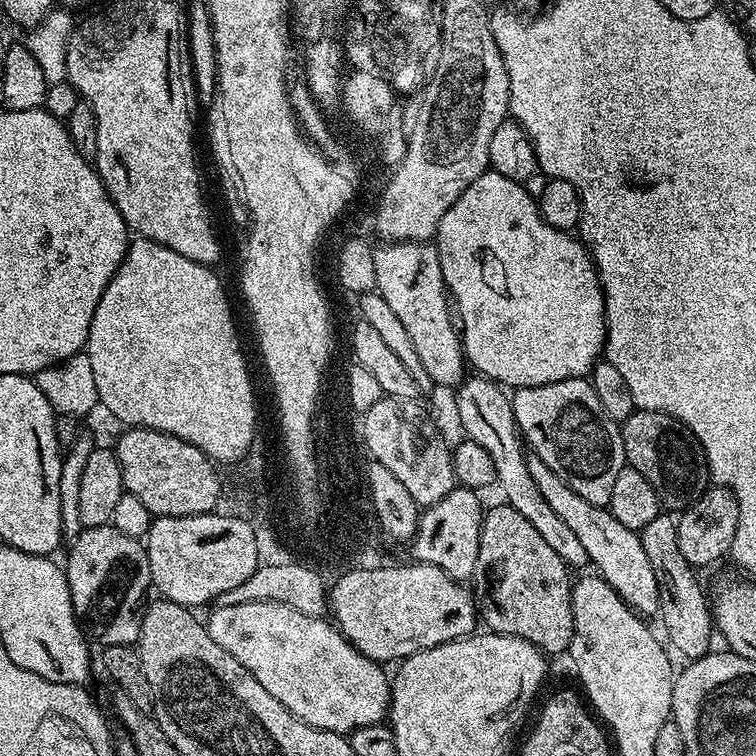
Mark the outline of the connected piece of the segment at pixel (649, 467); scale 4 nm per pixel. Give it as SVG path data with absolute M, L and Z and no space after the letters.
M635 411L620 424L627 467L638 470L658 494L669 513L679 514L704 495L710 484L708 463L692 431L670 414Z

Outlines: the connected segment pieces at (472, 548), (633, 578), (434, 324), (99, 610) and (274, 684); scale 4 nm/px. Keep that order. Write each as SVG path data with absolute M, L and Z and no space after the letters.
M457 486L450 490L450 494L446 494L446 498L442 498L438 502L427 505L421 511L420 523L416 525L414 535L411 537L412 552L417 561L421 564L433 564L444 571L451 580L457 582L468 582L476 575L476 563L478 562L478 542L480 541L480 531L482 530L482 522L484 521L485 505L480 505L480 500L475 491L463 486Z
M535 454L528 456L528 469L530 478L538 485L538 490L542 493L542 498L546 498L550 510L570 526L570 530L578 537L578 542L588 555L588 564L591 565L599 575L612 587L621 598L625 600L629 608L641 617L655 617L660 611L660 587L658 578L654 578L654 569L650 566L650 557L646 555L646 550L642 550L640 534L622 526L618 518L608 511L603 504L591 504L582 498L582 494L574 494L570 486L542 458Z
M384 242L375 249L373 254L374 270L376 271L375 291L394 310L394 315L402 318L402 326L406 326L406 334L414 341L414 350L418 350L418 358L422 366L426 366L426 374L430 374L433 385L452 384L456 386L465 379L466 357L462 336L453 326L446 310L447 288L444 287L442 266L438 262L435 243L432 242Z
M103 524L97 528L85 528L67 551L66 575L70 598L81 628L100 646L135 645L140 639L140 617L146 604L144 591L149 591L152 582L147 547L141 541L122 534L111 524Z
M250 601L221 609L213 607L210 612L206 616L210 638L214 638L222 650L238 658L238 662L242 662L242 666L246 666L246 670L250 670L250 674L254 674L254 678L258 678L258 682L262 682L262 686L266 686L266 690L270 690L270 694L302 722L341 734L350 734L362 726L385 723L392 703L389 673L384 673L377 661L361 654L327 619L307 616L276 601Z

